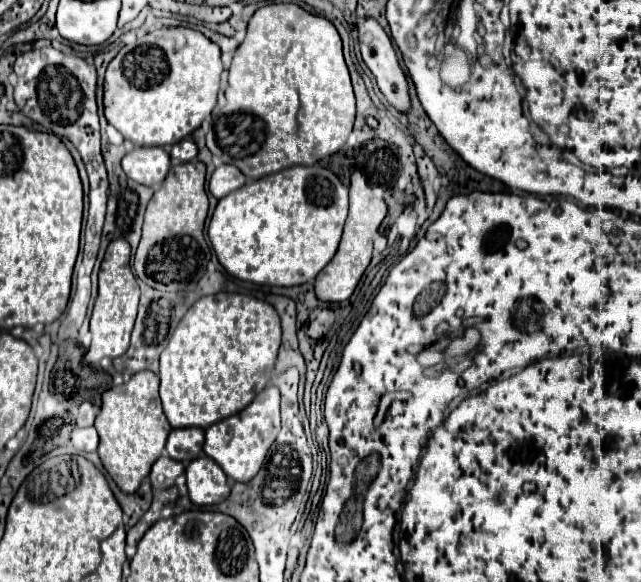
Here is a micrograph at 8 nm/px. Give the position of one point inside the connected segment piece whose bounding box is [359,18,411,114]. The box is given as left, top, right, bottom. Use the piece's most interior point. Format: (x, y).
(377, 50)

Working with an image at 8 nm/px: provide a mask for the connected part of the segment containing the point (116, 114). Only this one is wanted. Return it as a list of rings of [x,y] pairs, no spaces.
[[[161,28],[127,44],[105,74],[105,118],[135,146],[177,144],[199,128],[217,104],[221,52],[215,42],[191,28]]]

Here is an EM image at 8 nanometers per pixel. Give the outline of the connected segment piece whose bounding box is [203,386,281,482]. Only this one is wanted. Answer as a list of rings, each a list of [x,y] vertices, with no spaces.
[[[269,386],[263,392],[259,392],[247,408],[243,408],[241,412],[225,418],[221,422],[211,424],[205,430],[203,452],[209,458],[213,458],[229,478],[233,478],[237,482],[249,482],[263,466],[265,456],[281,428],[279,400],[281,400],[279,390],[275,386]]]

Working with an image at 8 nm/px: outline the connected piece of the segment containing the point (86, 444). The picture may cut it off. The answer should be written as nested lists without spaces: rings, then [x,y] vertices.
[[[93,426],[91,428],[75,428],[71,434],[71,442],[79,452],[95,452],[97,444],[99,444],[99,436]]]

